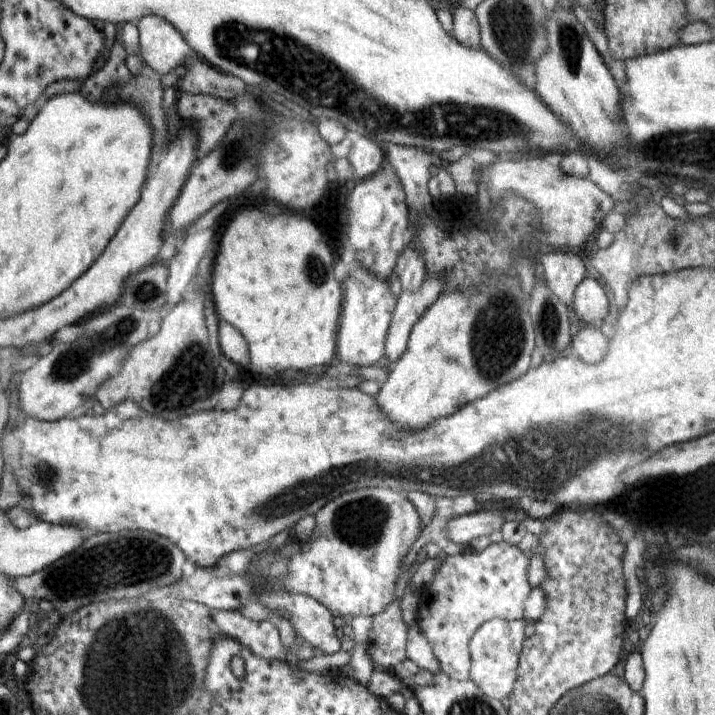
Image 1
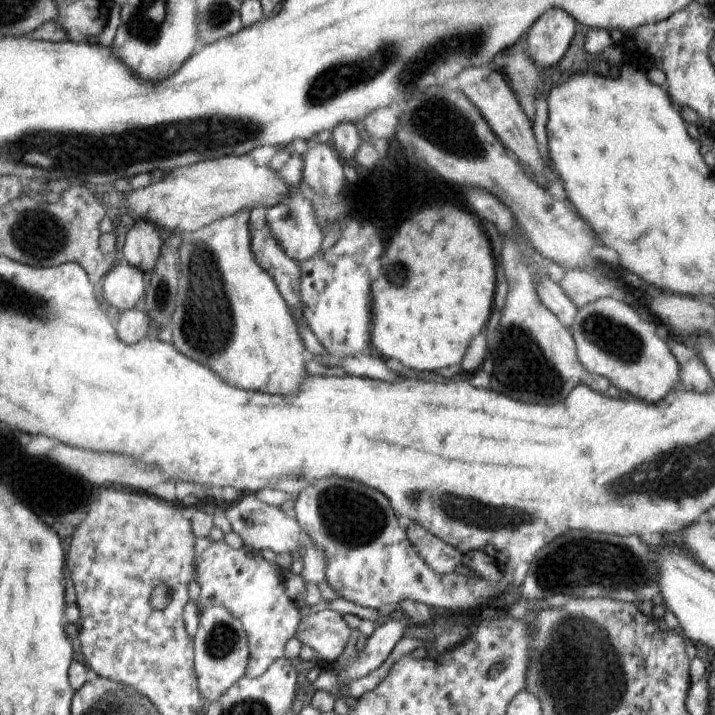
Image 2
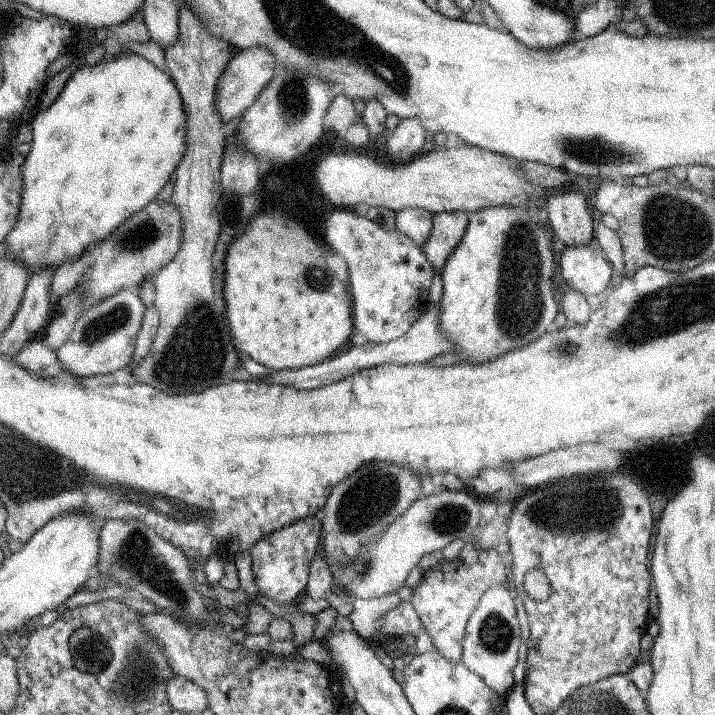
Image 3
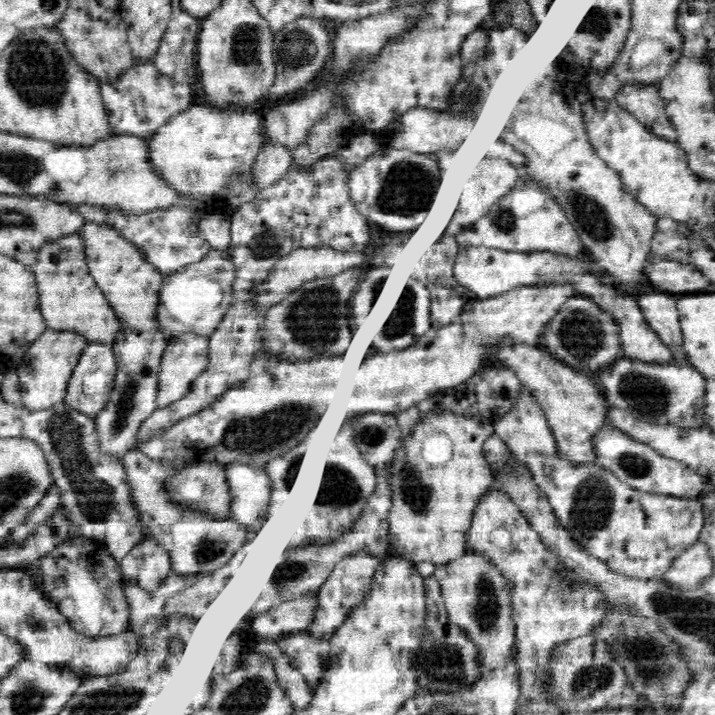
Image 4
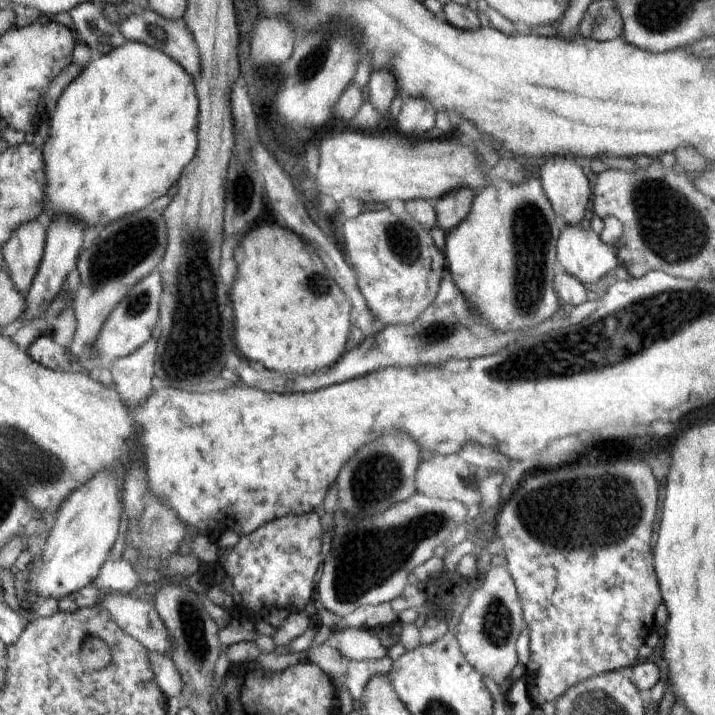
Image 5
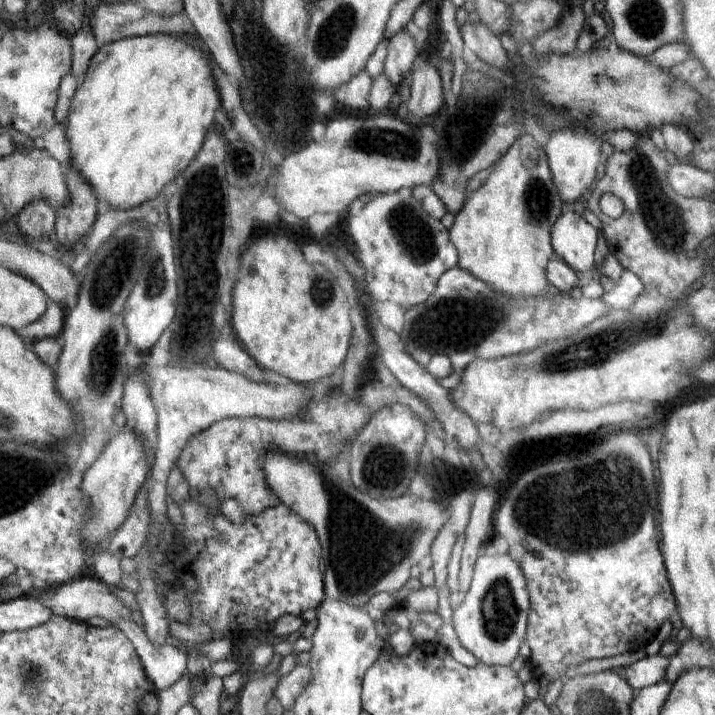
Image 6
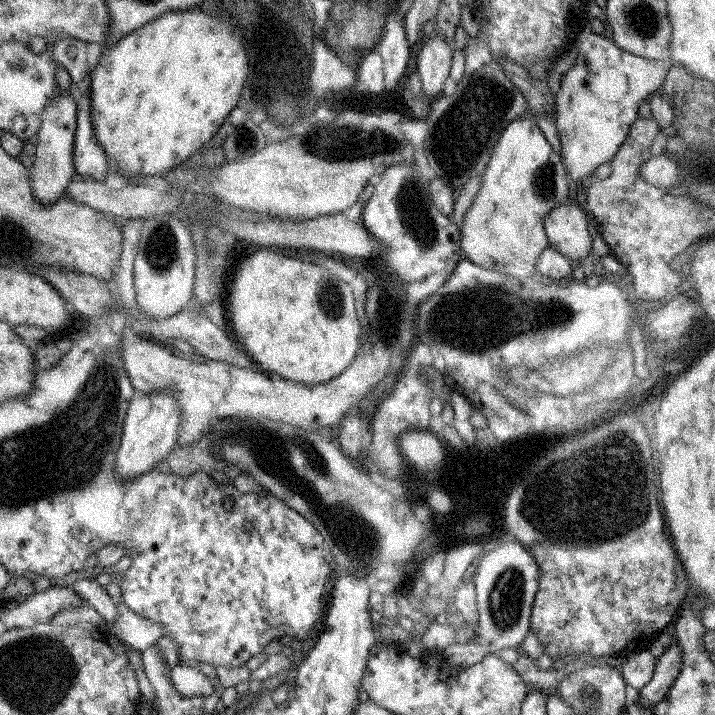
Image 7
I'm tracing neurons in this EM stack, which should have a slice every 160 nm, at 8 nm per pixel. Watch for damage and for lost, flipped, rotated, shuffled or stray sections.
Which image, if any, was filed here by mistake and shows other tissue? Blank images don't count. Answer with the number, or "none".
4

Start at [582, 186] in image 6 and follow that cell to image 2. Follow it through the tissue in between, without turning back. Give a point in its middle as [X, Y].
[142, 250]

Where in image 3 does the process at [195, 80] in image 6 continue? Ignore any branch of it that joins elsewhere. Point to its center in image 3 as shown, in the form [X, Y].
[101, 154]

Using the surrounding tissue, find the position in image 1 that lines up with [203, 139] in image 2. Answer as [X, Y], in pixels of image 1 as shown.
[511, 139]

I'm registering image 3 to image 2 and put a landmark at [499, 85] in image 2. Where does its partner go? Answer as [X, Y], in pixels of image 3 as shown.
[215, 85]

